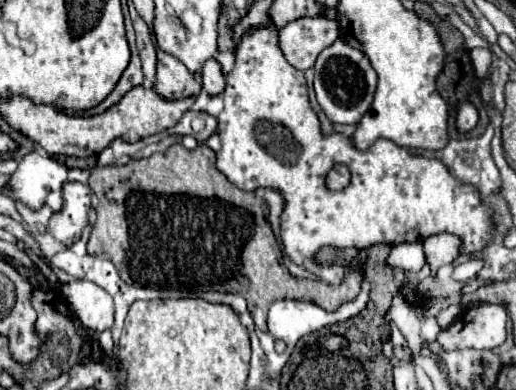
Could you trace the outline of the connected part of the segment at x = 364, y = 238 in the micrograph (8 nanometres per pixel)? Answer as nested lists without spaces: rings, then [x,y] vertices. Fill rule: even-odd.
[[[261,27],[257,31],[251,31],[247,35],[243,35],[237,51],[235,51],[235,69],[231,73],[225,75],[227,79],[227,87],[223,91],[223,97],[225,97],[225,109],[221,111],[219,115],[219,137],[221,137],[221,151],[217,153],[217,169],[233,183],[237,185],[239,189],[243,191],[255,191],[259,187],[267,187],[267,189],[273,189],[273,191],[279,191],[283,201],[285,201],[285,207],[283,207],[283,215],[281,215],[281,239],[283,239],[283,247],[285,247],[285,253],[291,257],[291,261],[295,265],[301,265],[303,269],[307,269],[309,273],[313,273],[315,277],[319,277],[321,281],[325,283],[331,283],[331,285],[341,285],[343,279],[345,279],[345,269],[339,267],[339,265],[333,265],[333,267],[319,267],[315,265],[313,261],[313,255],[321,249],[321,247],[371,247],[371,245],[379,245],[379,243],[385,243],[385,245],[399,245],[399,243],[413,243],[413,241],[425,241],[427,237],[431,235],[437,235],[437,233],[451,233],[451,235],[457,235],[463,243],[459,247],[459,253],[461,255],[471,255],[471,253],[479,253],[483,251],[487,245],[491,245],[491,239],[493,239],[493,233],[495,233],[495,221],[493,221],[493,209],[483,201],[483,197],[479,195],[479,191],[475,189],[475,185],[469,185],[469,183],[463,183],[459,179],[455,179],[449,169],[439,161],[439,159],[427,159],[427,157],[421,157],[421,155],[411,155],[407,149],[395,145],[393,141],[387,141],[387,139],[377,139],[369,149],[365,151],[359,151],[351,137],[345,137],[341,133],[335,133],[335,135],[323,135],[321,133],[321,123],[319,123],[319,117],[317,113],[311,109],[311,103],[309,103],[309,95],[307,95],[307,83],[305,83],[305,75],[303,71],[297,71],[295,67],[289,65],[289,61],[283,57],[283,51],[279,49],[279,41],[277,41],[277,29],[269,29],[269,27]],[[333,165],[347,165],[353,179],[351,179],[351,185],[345,187],[343,191],[329,191],[327,185],[325,185],[325,177],[327,173],[331,171]]]

